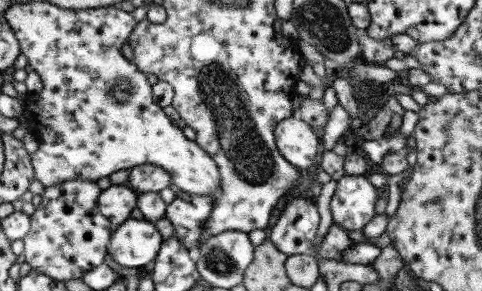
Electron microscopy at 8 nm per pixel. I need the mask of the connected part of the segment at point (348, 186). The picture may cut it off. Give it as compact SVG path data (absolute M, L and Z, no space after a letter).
M345 175L337 181L336 191L330 201L330 211L337 225L347 231L362 230L375 218L375 203L384 194L363 175Z

